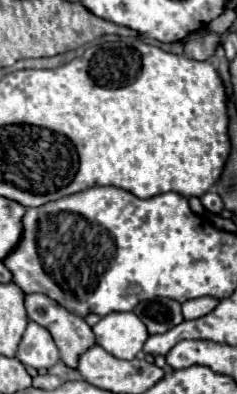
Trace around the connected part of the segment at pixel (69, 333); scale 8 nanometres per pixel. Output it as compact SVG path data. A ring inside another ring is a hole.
M41 293L25 295L25 311L31 321L43 325L51 333L61 359L69 367L77 367L79 355L95 345L93 331L83 317L69 313Z

